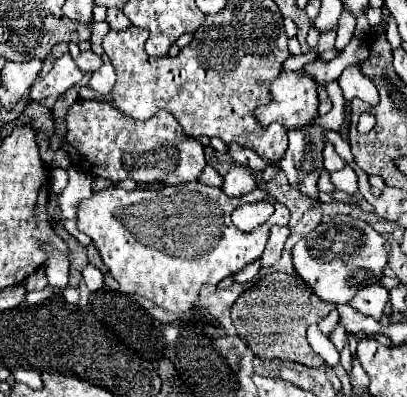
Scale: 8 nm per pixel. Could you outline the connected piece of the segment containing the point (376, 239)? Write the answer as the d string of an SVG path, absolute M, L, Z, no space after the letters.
M338 214L330 222L314 228L292 250L292 262L300 278L314 290L314 294L332 304L346 304L356 290L378 284L388 266L386 238L376 232L366 220L350 214Z

